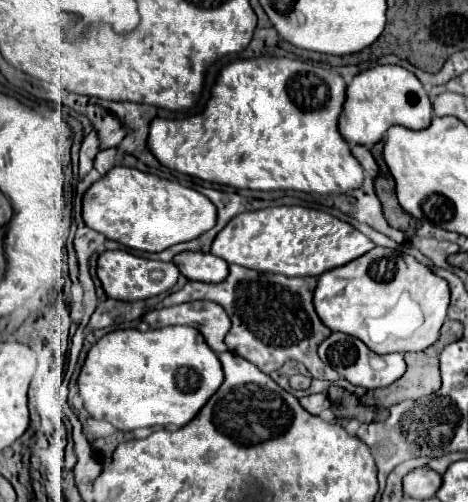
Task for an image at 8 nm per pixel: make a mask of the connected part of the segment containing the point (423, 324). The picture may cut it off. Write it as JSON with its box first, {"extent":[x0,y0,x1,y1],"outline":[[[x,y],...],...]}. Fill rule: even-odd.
{"extent":[314,247,450,353],"outline":[[[374,247],[344,267],[318,277],[314,307],[330,331],[358,337],[374,353],[428,349],[440,333],[450,303],[448,283],[398,249]]]}

